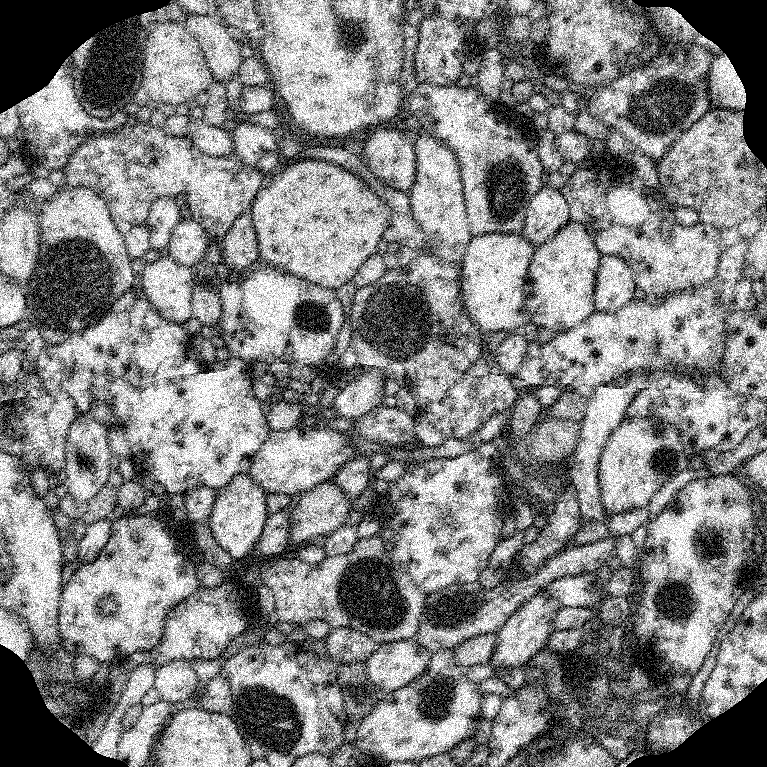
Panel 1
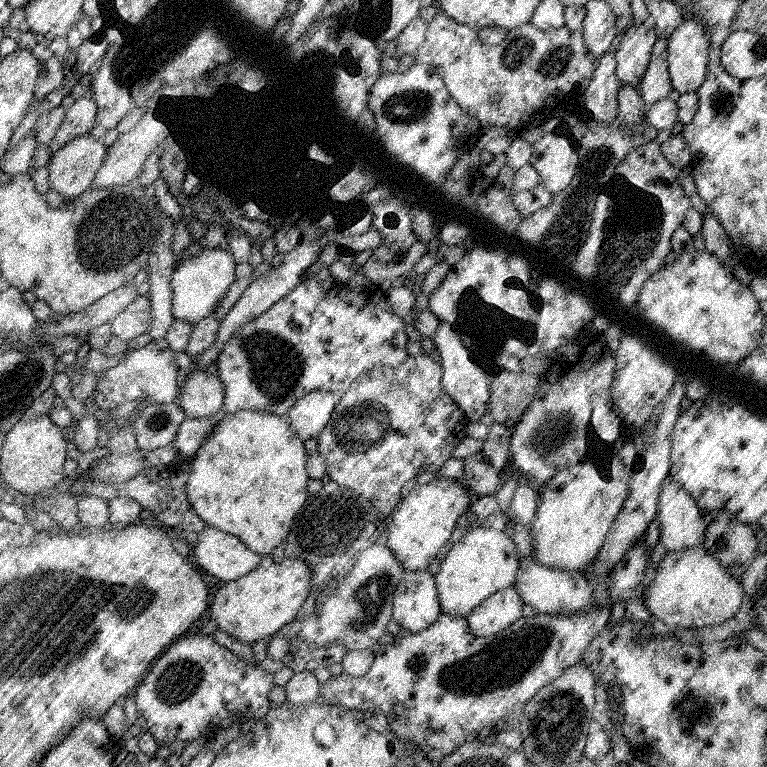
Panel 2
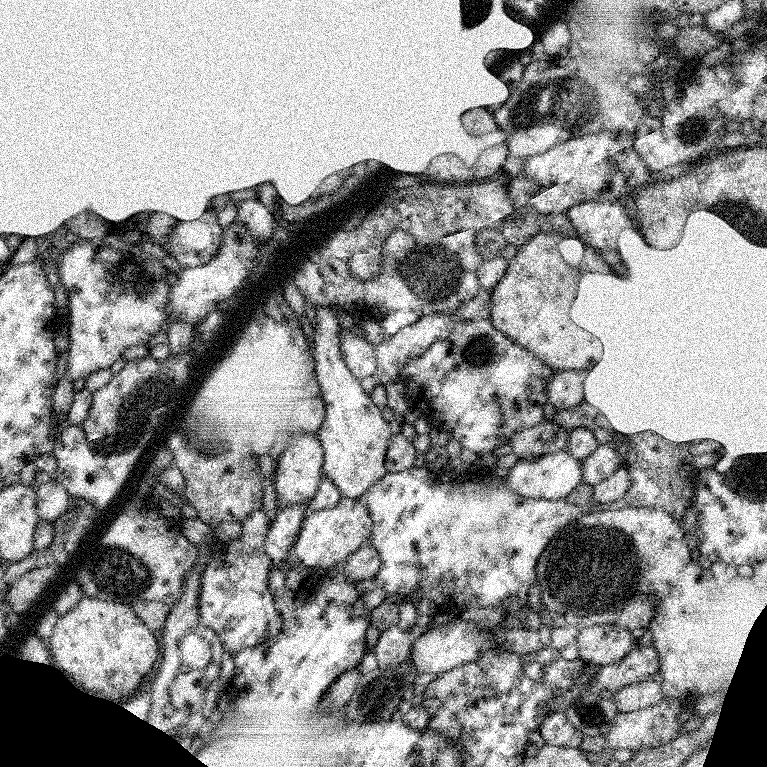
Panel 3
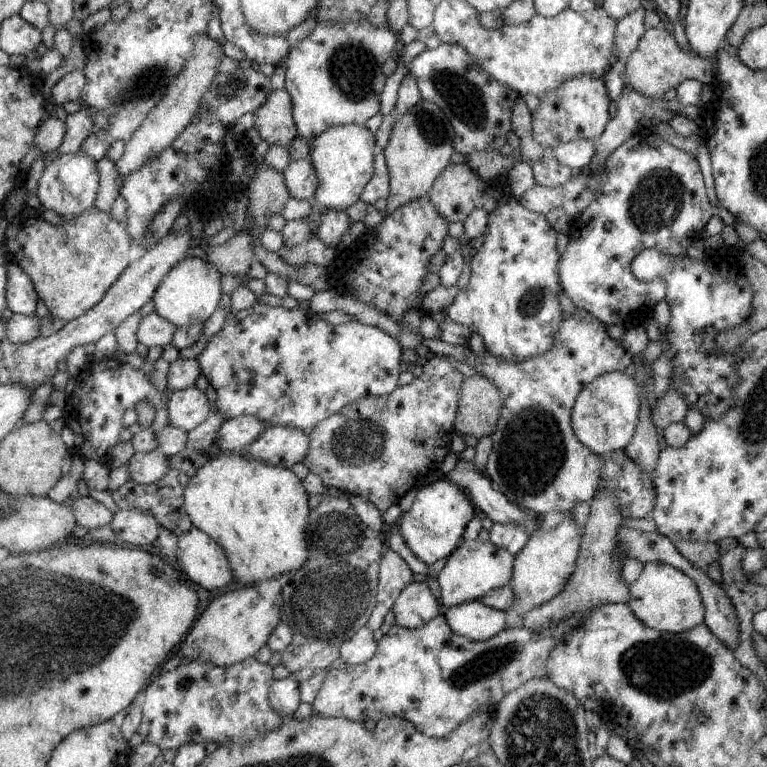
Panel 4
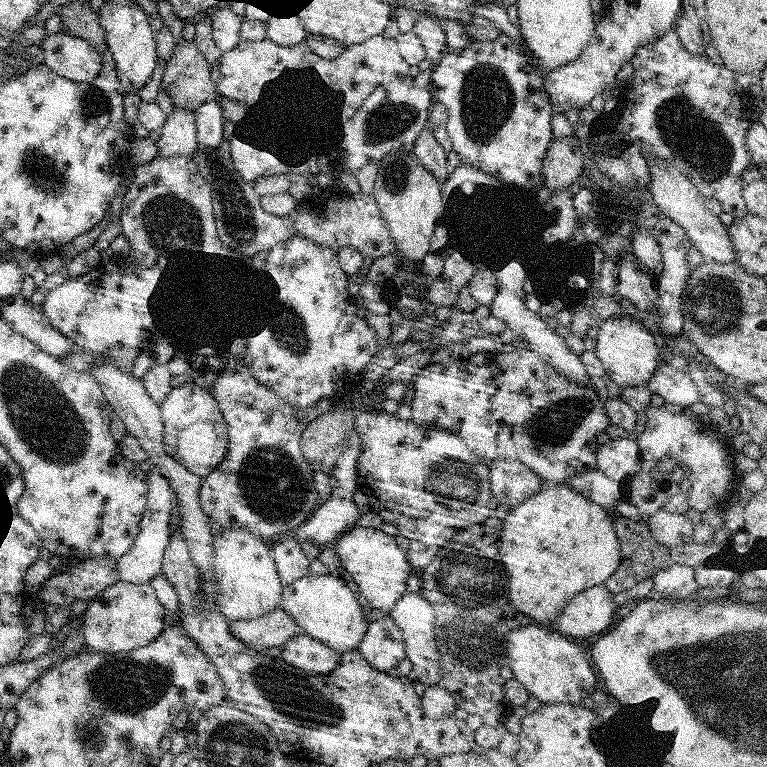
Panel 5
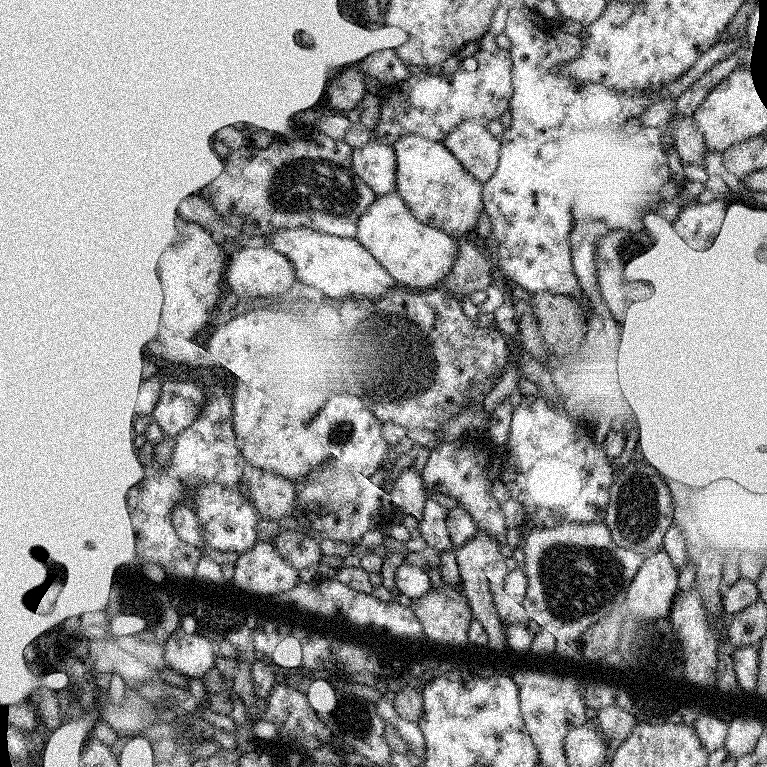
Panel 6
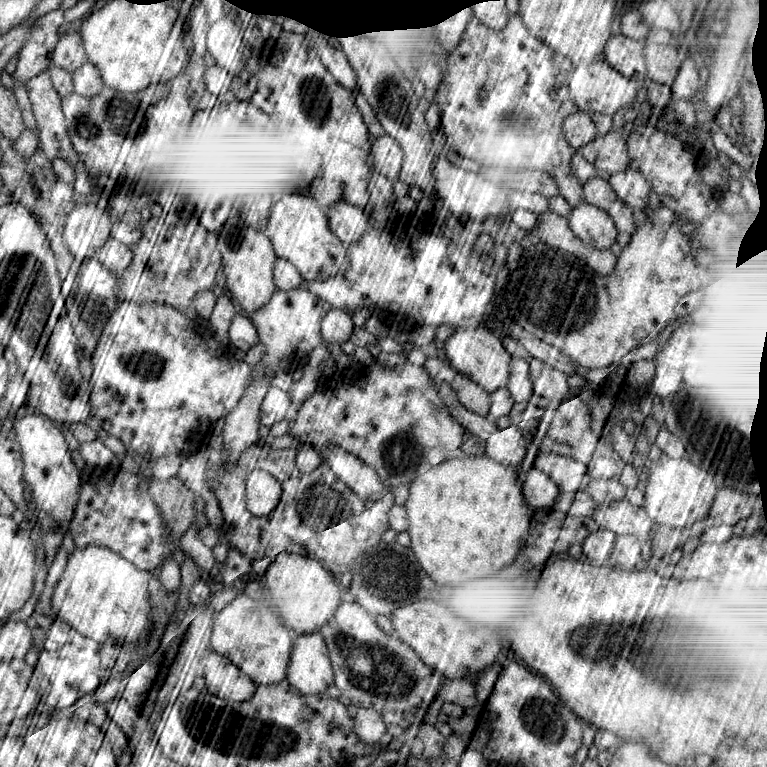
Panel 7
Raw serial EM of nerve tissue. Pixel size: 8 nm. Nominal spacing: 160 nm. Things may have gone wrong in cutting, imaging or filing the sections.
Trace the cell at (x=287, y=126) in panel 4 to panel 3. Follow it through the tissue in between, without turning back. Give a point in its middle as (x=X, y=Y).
(x=393, y=647)

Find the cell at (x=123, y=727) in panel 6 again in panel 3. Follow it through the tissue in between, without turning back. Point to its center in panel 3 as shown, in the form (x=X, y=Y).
(x=634, y=697)

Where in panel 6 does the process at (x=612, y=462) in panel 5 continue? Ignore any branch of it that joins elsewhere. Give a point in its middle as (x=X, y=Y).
(x=274, y=497)

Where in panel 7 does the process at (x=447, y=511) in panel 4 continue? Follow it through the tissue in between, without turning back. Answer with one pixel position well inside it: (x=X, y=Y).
(x=306, y=594)

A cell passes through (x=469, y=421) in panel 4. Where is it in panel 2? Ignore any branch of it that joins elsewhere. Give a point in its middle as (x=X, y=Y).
(x=510, y=395)

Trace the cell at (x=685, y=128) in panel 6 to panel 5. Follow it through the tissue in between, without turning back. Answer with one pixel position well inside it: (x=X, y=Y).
(x=145, y=561)

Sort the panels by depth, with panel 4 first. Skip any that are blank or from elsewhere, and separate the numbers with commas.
4, 5, 2, 7, 3, 1, 6

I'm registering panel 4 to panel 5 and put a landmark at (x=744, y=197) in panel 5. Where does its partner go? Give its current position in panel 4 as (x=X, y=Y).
(x=83, y=135)

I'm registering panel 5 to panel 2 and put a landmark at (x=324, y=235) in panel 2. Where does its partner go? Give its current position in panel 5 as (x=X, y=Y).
(x=515, y=311)

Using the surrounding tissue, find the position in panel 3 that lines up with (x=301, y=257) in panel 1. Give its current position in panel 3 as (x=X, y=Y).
(x=532, y=339)

